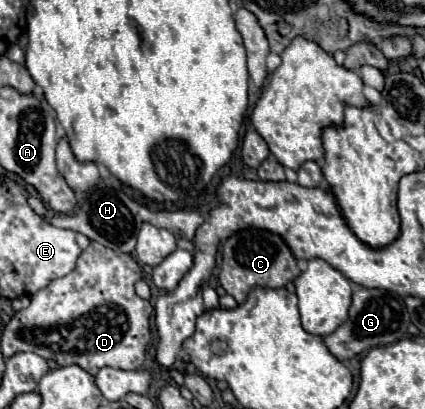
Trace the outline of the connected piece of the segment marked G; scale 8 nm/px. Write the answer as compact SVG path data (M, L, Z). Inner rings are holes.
M359 288L353 294L349 320L343 326L339 326L339 330L335 330L335 334L329 334L325 338L325 344L327 344L329 352L335 354L339 360L347 360L363 350L393 344L393 342L405 338L407 326L409 326L409 312L407 312L401 296L387 292L387 290ZM379 298L381 298L381 302L379 302Z

